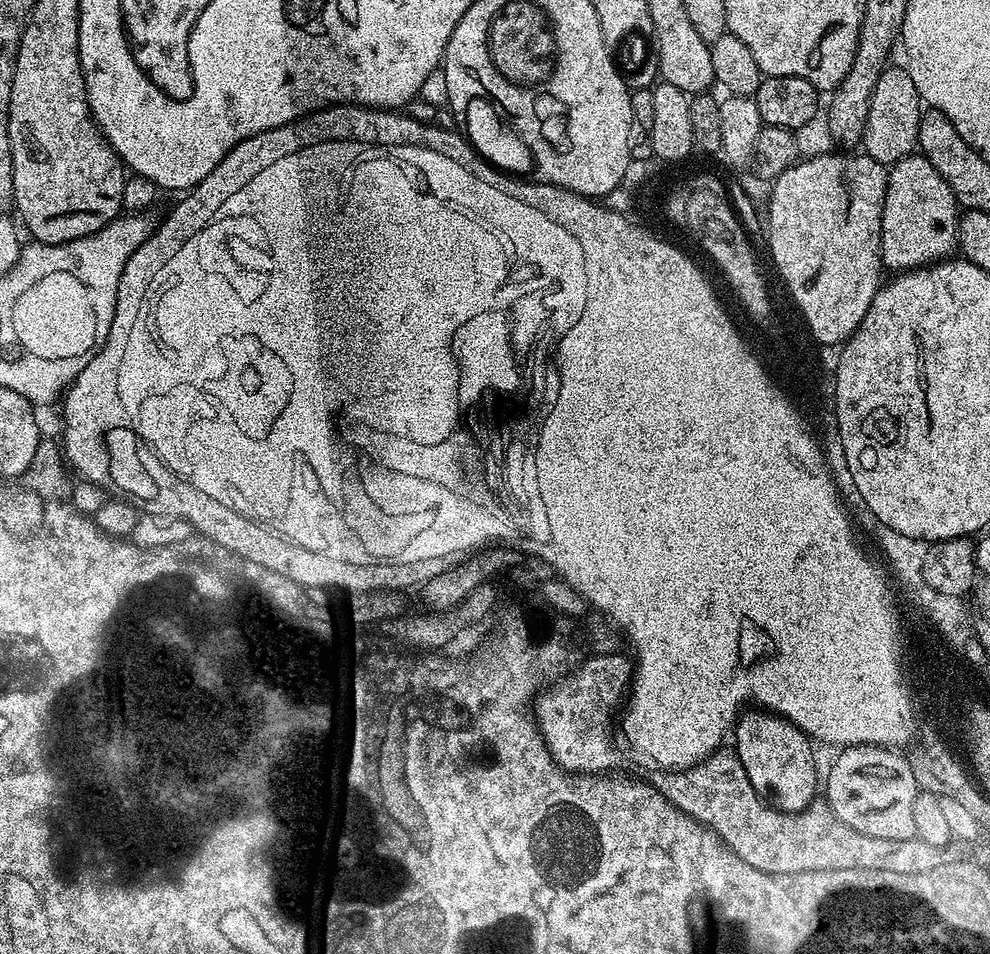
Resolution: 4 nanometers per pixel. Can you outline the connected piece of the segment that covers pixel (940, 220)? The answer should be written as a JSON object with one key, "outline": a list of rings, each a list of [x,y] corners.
{"outline":[[[921,154],[902,158],[888,168],[882,210],[880,263],[897,273],[923,268],[953,255],[958,244],[958,203],[950,186]]]}

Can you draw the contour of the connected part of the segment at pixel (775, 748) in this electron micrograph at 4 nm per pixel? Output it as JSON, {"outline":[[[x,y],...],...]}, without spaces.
{"outline":[[[744,710],[734,725],[735,736],[736,757],[742,762],[742,770],[746,770],[746,778],[750,778],[750,786],[754,786],[761,800],[784,812],[800,812],[815,801],[812,799],[815,798],[816,792],[818,796],[818,784],[816,788],[816,756],[812,753],[814,744],[801,728],[787,718],[767,710]]]}

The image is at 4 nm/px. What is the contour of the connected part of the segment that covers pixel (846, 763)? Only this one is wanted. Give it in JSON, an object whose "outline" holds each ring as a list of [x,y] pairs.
{"outline":[[[849,744],[841,747],[836,761],[828,768],[828,785],[822,792],[828,795],[826,806],[846,826],[858,830],[858,834],[870,834],[870,838],[890,838],[910,840],[916,835],[914,830],[914,798],[918,791],[914,774],[907,759],[900,757],[899,751],[880,748],[876,744]]]}

